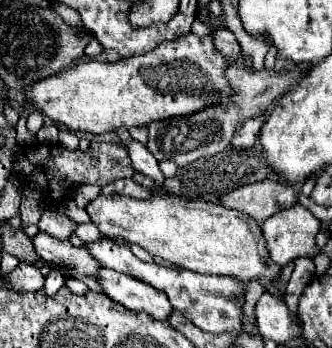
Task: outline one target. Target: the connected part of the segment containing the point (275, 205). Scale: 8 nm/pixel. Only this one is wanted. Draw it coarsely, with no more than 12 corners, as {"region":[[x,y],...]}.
{"region":[[271,179],[243,185],[221,205],[263,223],[297,205],[293,187]]}

